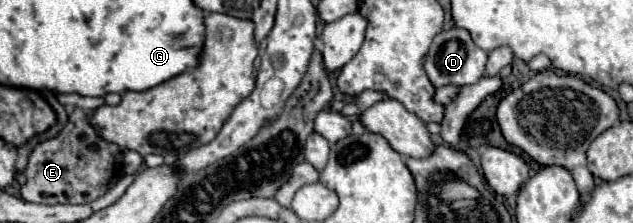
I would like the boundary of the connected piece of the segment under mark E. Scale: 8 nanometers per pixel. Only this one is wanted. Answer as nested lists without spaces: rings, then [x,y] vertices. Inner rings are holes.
[[[75,107],[63,131],[39,143],[31,155],[25,169],[25,185],[21,187],[21,197],[29,203],[43,205],[83,205],[91,203],[103,193],[107,193],[123,175],[123,149],[109,145],[97,137],[95,129],[89,123],[89,117],[83,109]]]

